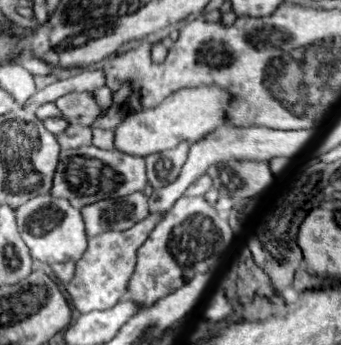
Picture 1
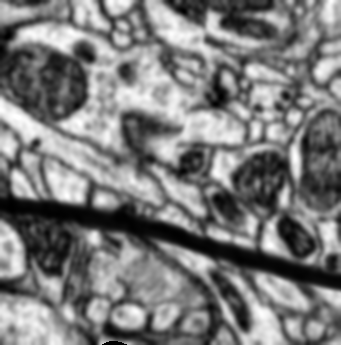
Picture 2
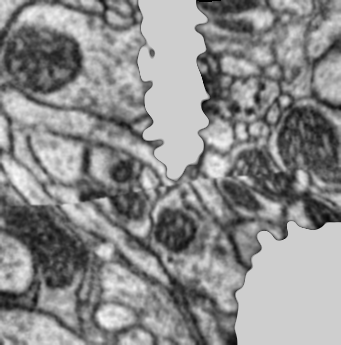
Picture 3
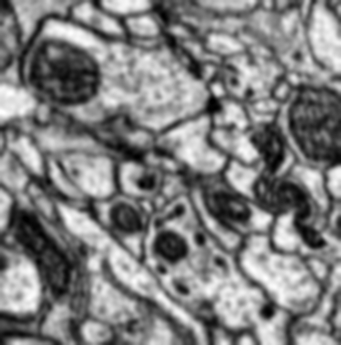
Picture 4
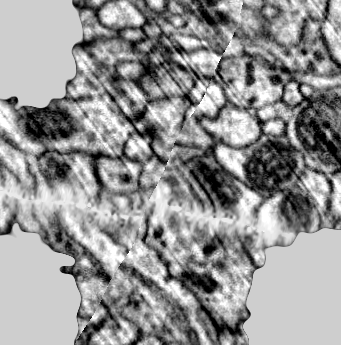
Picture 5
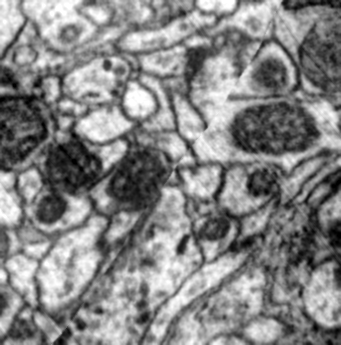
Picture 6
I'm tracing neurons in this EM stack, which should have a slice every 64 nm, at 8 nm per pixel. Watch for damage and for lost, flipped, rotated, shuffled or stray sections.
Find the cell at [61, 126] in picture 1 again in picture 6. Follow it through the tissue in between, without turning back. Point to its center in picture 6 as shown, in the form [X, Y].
[51, 93]

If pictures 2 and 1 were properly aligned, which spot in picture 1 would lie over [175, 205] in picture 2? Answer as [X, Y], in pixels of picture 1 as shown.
[180, 201]

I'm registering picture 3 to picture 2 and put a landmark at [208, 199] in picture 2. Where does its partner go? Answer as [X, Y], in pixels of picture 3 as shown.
[223, 190]

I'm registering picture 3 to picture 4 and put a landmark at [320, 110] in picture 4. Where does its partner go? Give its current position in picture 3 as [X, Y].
[305, 132]

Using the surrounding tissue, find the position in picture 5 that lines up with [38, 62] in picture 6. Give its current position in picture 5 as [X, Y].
[307, 63]

